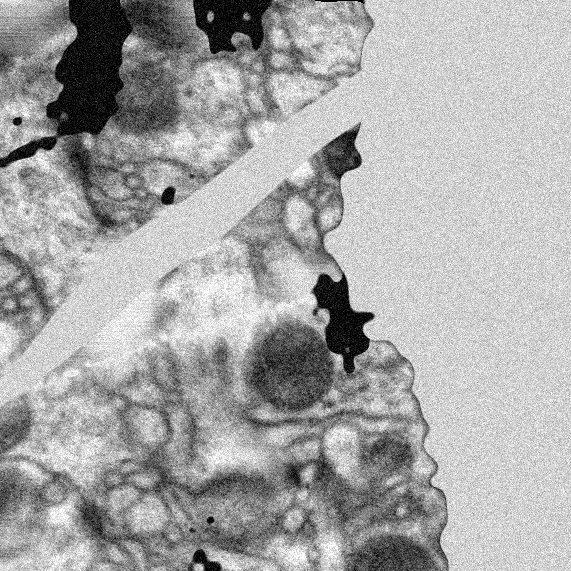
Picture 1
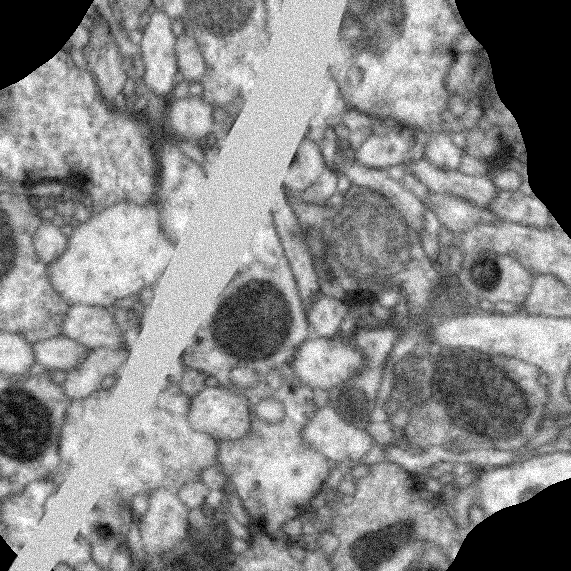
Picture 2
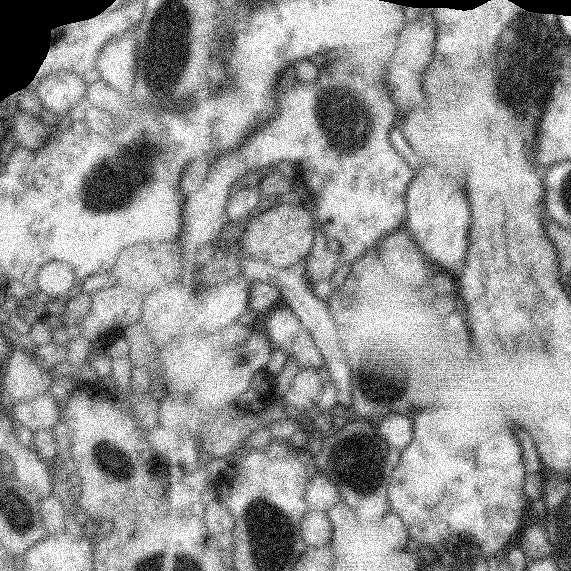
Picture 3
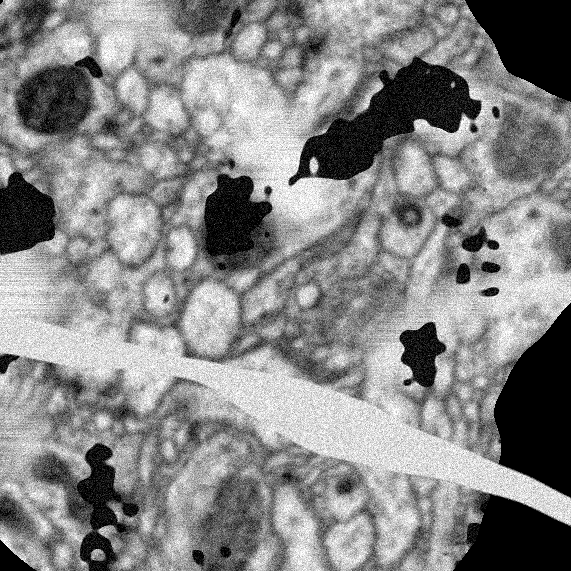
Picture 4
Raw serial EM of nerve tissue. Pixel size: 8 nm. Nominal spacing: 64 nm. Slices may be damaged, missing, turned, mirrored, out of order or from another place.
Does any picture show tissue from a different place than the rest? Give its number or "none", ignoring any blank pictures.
3

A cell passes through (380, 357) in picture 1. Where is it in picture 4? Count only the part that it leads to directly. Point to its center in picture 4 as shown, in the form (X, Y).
(133, 227)

